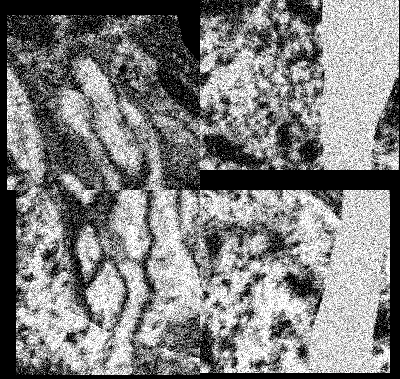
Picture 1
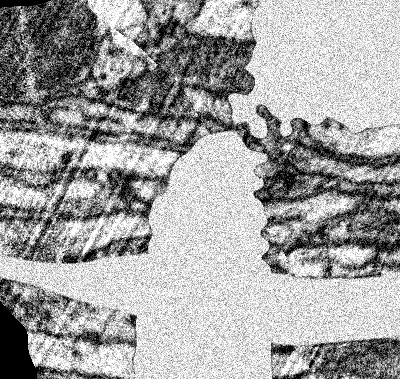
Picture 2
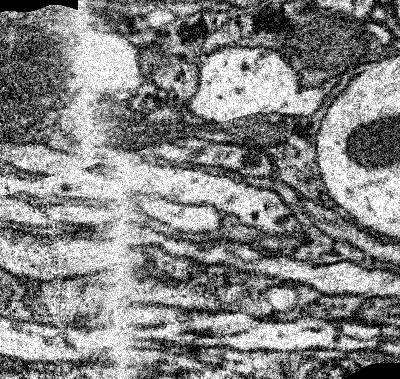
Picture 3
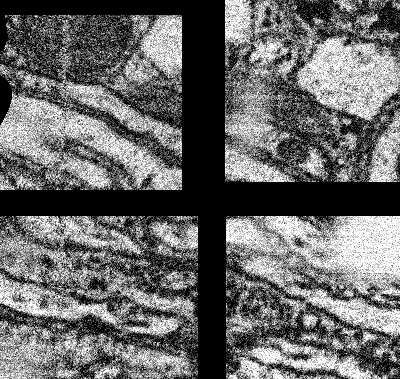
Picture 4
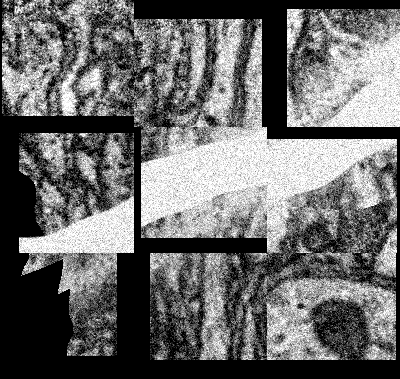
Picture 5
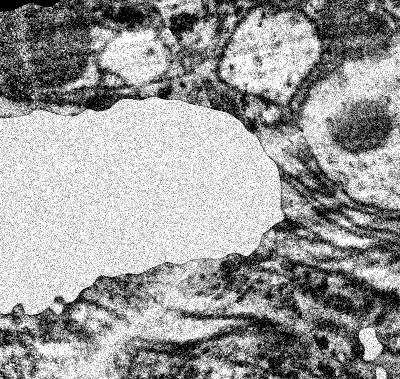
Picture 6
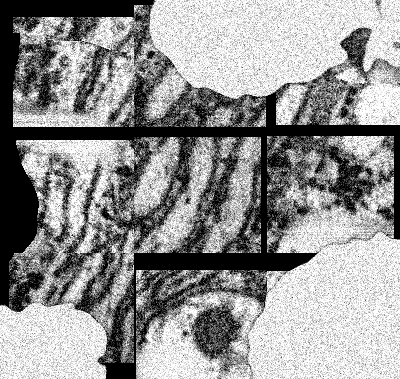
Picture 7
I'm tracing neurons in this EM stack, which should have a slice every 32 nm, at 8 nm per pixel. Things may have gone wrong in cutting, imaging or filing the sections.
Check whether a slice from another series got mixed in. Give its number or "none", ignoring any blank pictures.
1

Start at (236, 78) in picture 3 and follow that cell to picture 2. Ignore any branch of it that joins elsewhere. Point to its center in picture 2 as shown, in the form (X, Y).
(250, 0)

